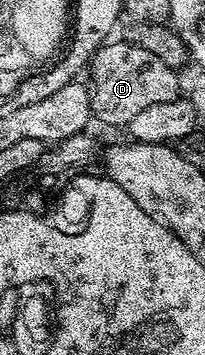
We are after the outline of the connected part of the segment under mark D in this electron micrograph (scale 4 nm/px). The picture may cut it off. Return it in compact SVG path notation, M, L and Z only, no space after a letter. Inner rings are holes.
M108 41L91 56L89 64L89 90L91 92L91 109L96 120L108 123L111 127L122 128L133 121L141 109L151 105L172 103L180 98L179 75L174 67L165 65L153 57L146 49L134 47L122 41Z

